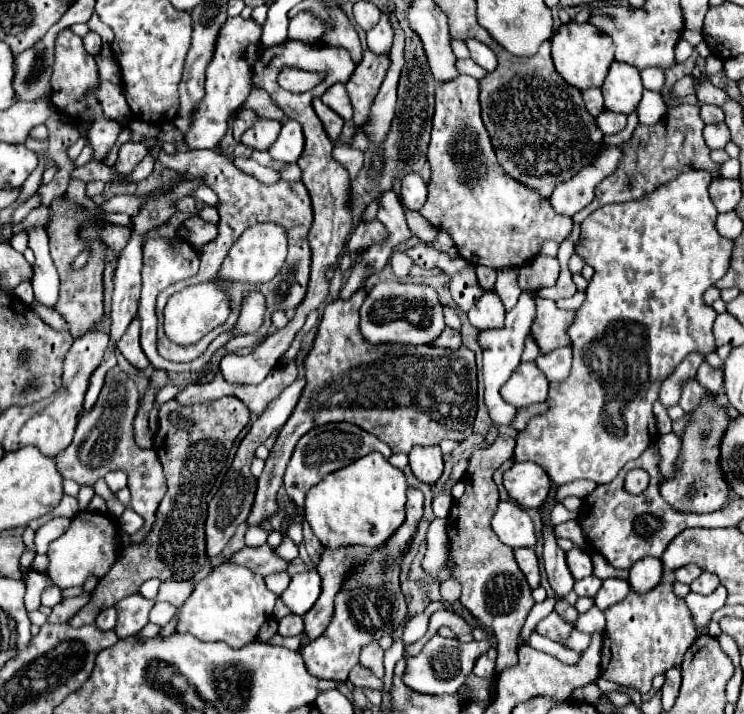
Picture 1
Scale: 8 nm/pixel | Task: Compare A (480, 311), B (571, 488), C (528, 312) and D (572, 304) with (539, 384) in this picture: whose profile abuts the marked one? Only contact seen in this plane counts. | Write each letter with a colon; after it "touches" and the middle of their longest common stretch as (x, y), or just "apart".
A: apart
B: apart
C: touches (503, 384)
D: apart

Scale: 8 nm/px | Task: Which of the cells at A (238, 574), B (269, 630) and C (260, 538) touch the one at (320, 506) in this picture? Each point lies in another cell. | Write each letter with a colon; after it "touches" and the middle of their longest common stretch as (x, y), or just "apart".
A: apart
B: apart
C: apart

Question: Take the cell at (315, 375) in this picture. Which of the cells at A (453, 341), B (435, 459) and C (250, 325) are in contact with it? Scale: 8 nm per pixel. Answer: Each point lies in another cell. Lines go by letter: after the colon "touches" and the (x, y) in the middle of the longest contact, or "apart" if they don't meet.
A: touches (445, 348)
B: touches (422, 445)
C: apart

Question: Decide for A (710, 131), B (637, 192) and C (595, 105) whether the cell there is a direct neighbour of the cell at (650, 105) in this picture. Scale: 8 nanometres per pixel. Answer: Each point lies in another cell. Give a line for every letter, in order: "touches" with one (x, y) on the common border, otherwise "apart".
A: apart
B: touches (657, 120)
C: apart

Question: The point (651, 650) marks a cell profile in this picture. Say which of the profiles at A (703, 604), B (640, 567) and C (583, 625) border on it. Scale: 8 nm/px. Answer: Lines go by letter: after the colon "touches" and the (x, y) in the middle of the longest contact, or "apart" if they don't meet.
A: touches (690, 612)
B: touches (647, 590)
C: touches (605, 621)

